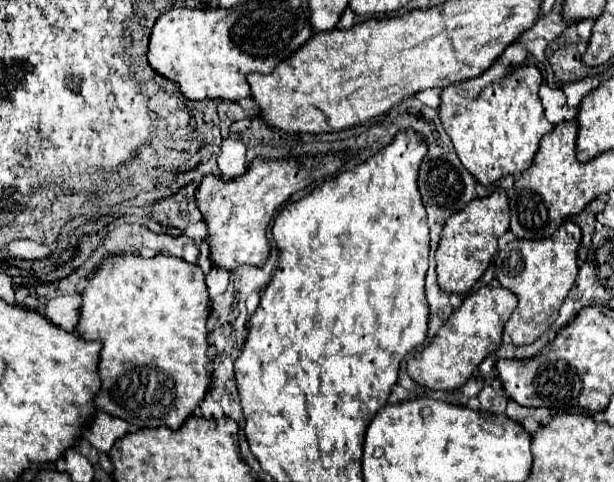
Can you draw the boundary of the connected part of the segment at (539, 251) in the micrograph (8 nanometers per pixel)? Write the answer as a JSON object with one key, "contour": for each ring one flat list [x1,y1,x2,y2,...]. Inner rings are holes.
{"contour":[[565,222,551,238,545,240,513,240,501,250,495,264,495,278,507,290,511,290,519,304,511,318,505,324,505,332,509,334,515,346,533,344,547,328,557,320,559,308,567,298,575,276,577,276,577,248,581,244,581,230,573,222]]}

